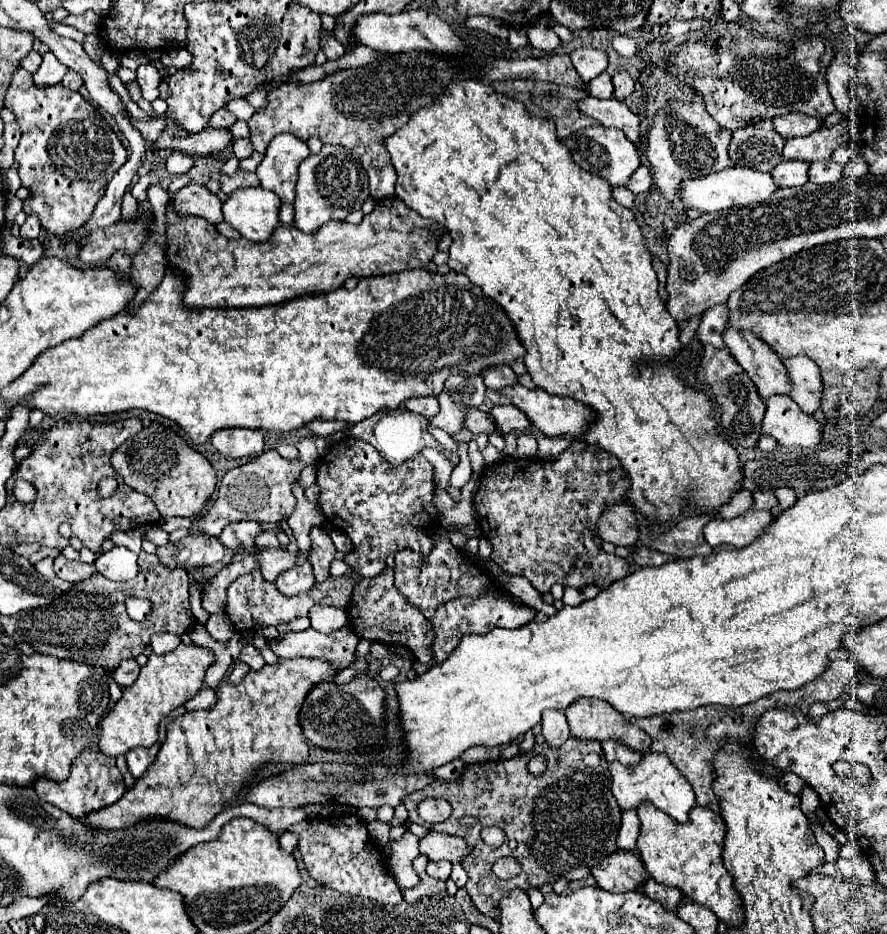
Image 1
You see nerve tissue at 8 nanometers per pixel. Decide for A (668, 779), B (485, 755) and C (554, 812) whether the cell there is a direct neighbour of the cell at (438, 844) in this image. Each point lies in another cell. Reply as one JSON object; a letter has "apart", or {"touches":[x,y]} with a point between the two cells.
{"A":"apart","B":"apart","C":{"touches":[459,837]}}

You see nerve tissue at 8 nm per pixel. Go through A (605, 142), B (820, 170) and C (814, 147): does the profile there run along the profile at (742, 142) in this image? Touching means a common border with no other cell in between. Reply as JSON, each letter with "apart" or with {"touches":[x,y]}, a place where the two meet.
{"A":"apart","B":"apart","C":{"touches":[781,151]}}

